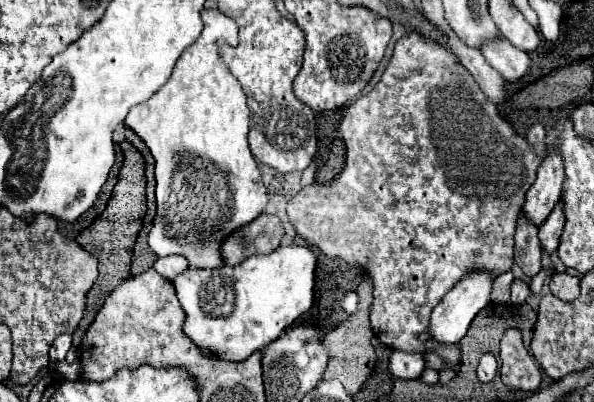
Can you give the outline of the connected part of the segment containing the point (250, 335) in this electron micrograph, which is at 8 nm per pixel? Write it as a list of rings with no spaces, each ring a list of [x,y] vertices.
[[[292,244],[286,248],[276,248],[272,254],[250,256],[238,266],[222,266],[216,270],[198,270],[188,268],[178,274],[172,284],[176,288],[176,296],[186,312],[184,334],[206,354],[222,358],[226,362],[242,362],[252,352],[262,350],[272,340],[280,336],[282,330],[294,324],[294,320],[312,308],[314,300],[314,268],[316,254],[300,244]]]

